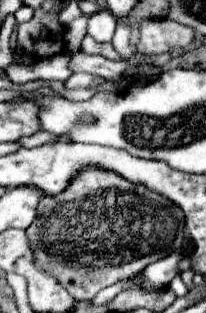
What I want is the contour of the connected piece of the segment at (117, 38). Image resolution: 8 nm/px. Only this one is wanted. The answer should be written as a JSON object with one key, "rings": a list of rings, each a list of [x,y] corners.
{"rings":[[[117,24],[114,37],[112,39],[112,45],[120,54],[121,60],[129,60],[134,53],[129,42],[130,34],[131,30],[128,25]]]}

